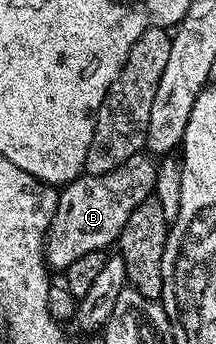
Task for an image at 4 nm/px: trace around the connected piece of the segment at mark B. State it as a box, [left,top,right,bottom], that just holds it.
[45,154,157,269]

